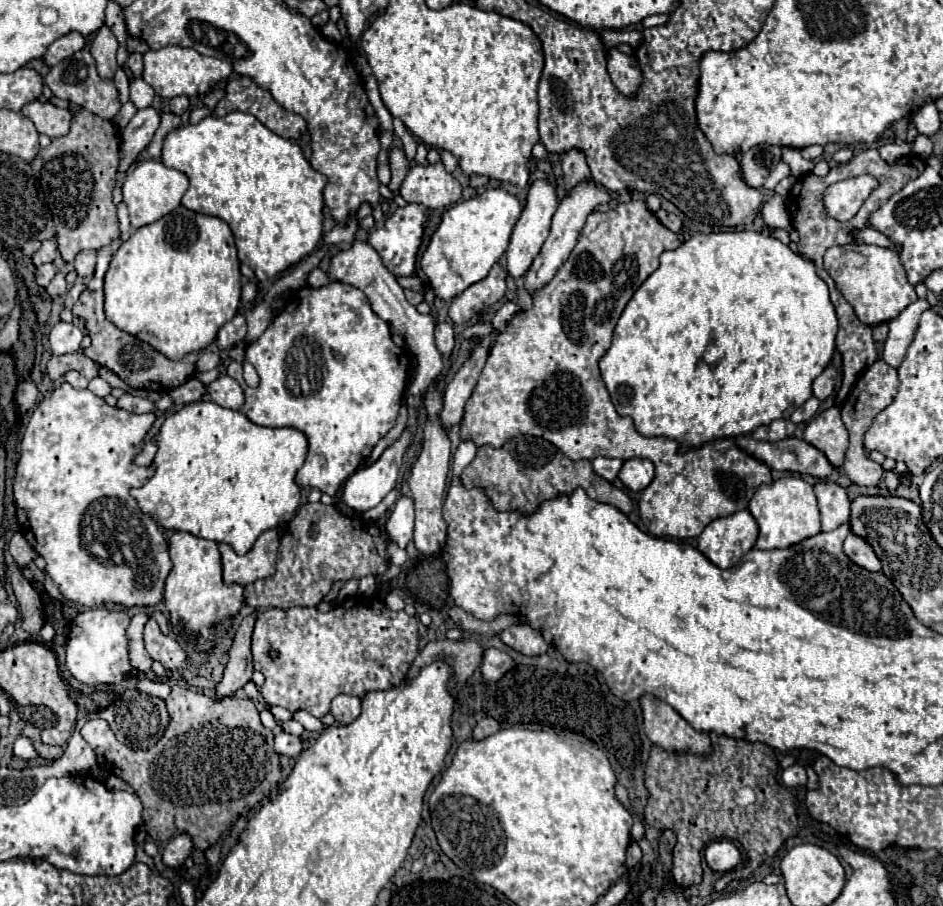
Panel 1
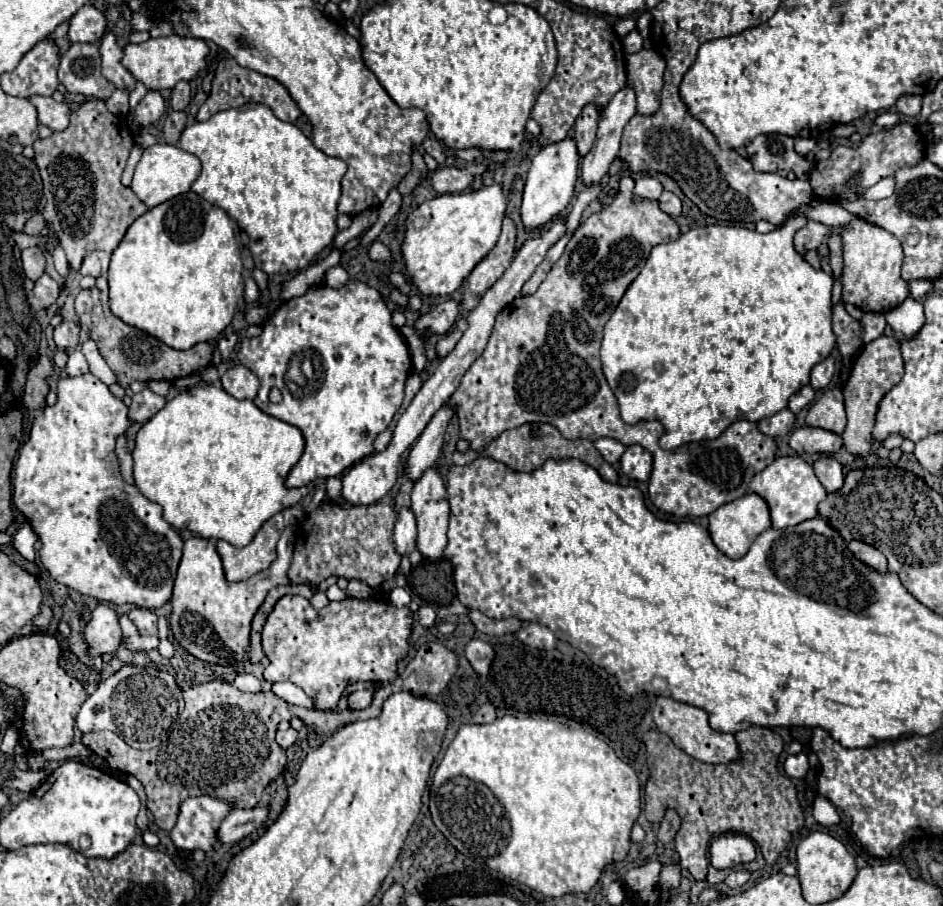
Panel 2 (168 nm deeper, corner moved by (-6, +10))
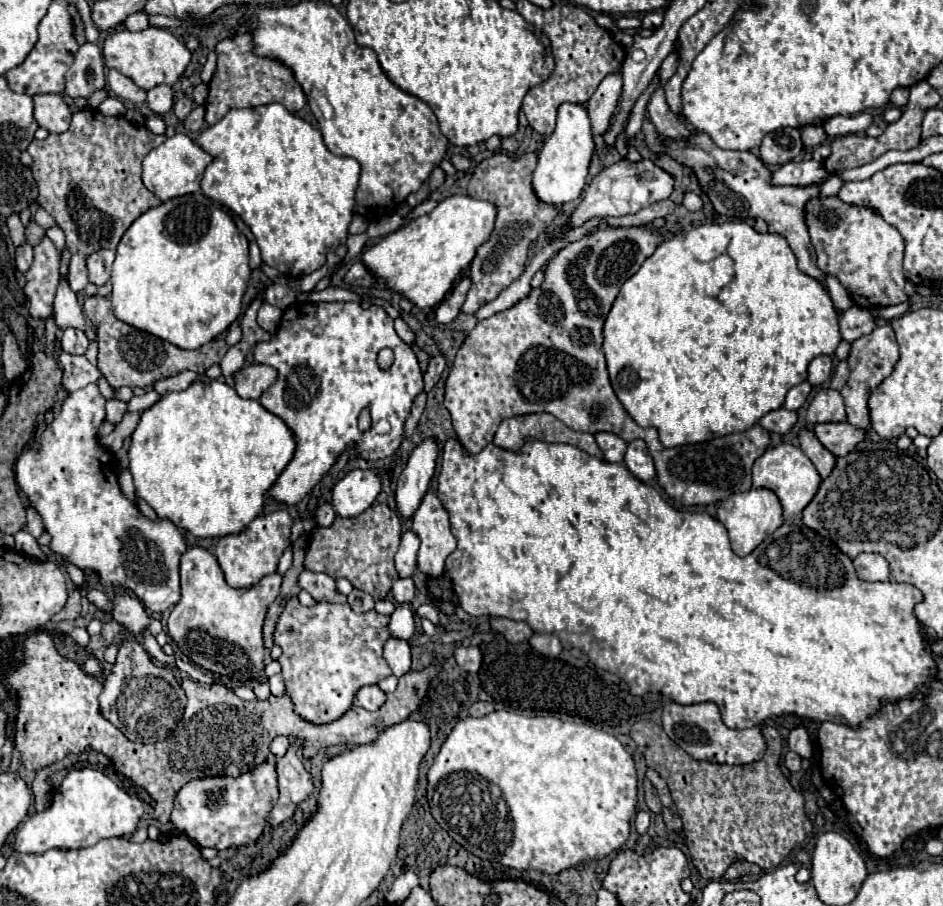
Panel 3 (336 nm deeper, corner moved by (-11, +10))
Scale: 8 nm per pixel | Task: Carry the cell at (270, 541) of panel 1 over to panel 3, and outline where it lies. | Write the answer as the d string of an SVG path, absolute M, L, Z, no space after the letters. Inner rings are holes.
M276 510L272 514L262 514L250 522L248 528L244 528L238 534L228 534L218 540L218 546L214 550L216 560L224 572L226 582L232 588L250 588L258 584L264 576L276 572L278 560L282 552L290 544L292 534L292 518L286 510Z

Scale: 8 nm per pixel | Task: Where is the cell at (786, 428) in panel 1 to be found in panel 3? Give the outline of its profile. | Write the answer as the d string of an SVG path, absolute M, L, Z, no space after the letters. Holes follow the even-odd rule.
M778 408L778 410L772 410L768 412L766 416L760 418L760 426L766 428L768 432L776 432L776 434L786 434L794 424L796 424L798 416L796 412L792 410L786 410L786 408Z

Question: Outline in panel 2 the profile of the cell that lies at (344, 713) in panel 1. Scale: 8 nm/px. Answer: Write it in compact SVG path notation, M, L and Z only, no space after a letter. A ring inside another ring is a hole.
M363 688L363 690L355 690L355 692L349 694L347 700L349 700L349 708L351 708L351 710L363 710L363 708L367 708L367 706L371 704L371 700L373 700L373 692L367 690L367 688Z

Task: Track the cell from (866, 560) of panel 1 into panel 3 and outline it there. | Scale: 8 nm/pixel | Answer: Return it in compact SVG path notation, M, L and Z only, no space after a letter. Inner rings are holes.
M860 554L860 556L856 556L854 568L856 568L856 574L862 580L870 580L870 582L890 580L888 562L880 554Z

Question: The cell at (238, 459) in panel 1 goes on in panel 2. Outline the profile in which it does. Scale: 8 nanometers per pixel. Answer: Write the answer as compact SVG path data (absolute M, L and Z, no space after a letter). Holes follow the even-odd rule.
M197 384L177 394L159 410L135 438L133 476L139 492L151 502L161 504L163 518L173 528L187 528L203 538L227 540L237 548L247 546L265 520L297 504L308 495L306 486L287 488L285 478L299 462L305 448L301 430L261 412L251 400L237 400L213 384Z

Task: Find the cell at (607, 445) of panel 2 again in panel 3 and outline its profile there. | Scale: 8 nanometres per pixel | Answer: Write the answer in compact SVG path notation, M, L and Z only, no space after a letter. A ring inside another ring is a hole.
M598 432L596 442L604 454L604 460L622 462L624 452L626 452L626 442L620 436L616 436L612 432Z

